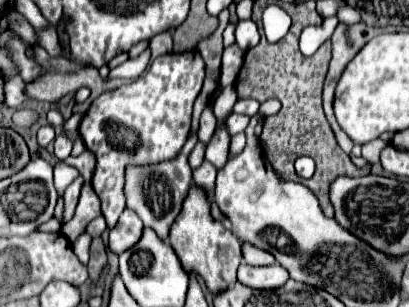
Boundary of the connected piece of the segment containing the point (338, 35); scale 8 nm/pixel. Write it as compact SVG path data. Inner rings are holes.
M338 24L338 28L332 34L332 60L330 60L330 70L328 70L326 84L324 84L324 112L326 112L326 118L336 134L340 148L346 154L352 152L354 142L342 132L342 128L338 126L336 116L334 116L332 100L334 100L336 80L340 78L340 72L344 72L344 68L348 66L352 56L356 56L356 52L360 52L360 48L364 44L368 44L368 40L372 40L380 32L386 32L386 30L384 28L368 28L366 24L356 24L356 26Z

